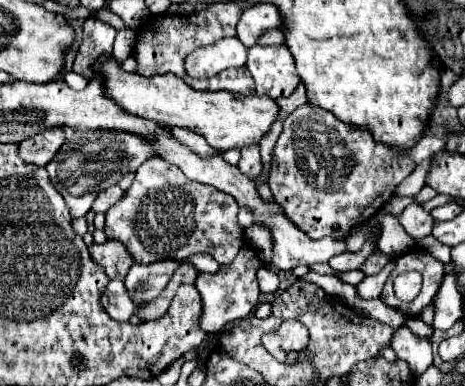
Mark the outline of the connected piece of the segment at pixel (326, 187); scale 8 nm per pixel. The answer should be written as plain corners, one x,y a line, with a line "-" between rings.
309,104
309,110
293,110
283,120
283,132
273,150
269,186
281,212
301,228
309,238
345,238
349,230
357,224
367,222
375,212
379,212
387,200
393,196
395,186
413,172
417,164
427,160
431,154
445,148
445,142
435,136
423,136
415,146
399,152
391,146
377,142
367,130
359,130
347,122
341,122
331,112

